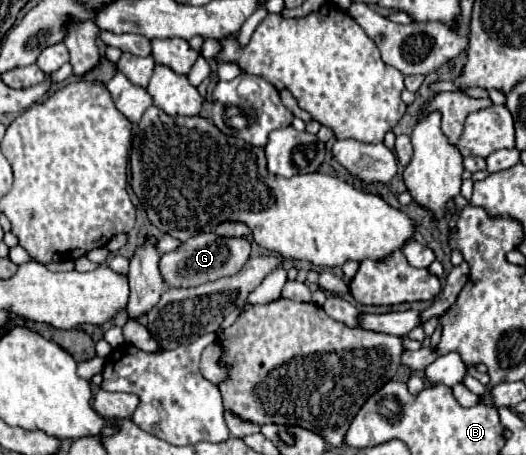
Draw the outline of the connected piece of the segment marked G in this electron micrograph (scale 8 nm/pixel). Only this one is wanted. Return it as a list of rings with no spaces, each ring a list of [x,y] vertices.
[[[199,233],[181,243],[179,249],[161,257],[161,275],[173,287],[195,287],[207,281],[217,281],[227,275],[235,275],[249,259],[249,237],[219,237],[215,233]]]

